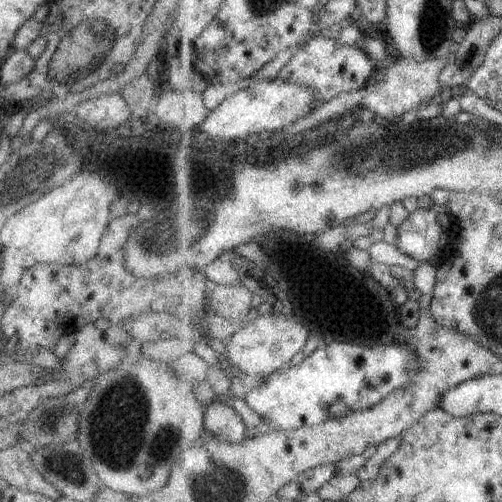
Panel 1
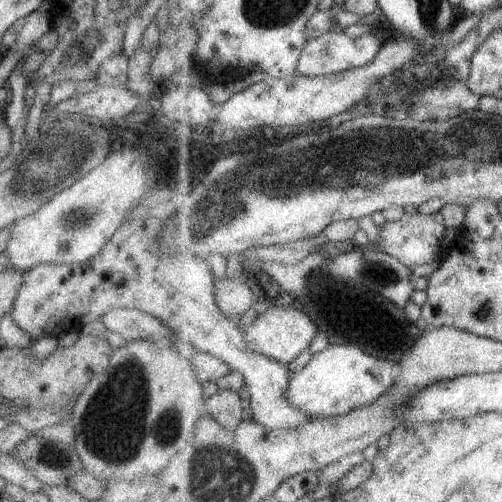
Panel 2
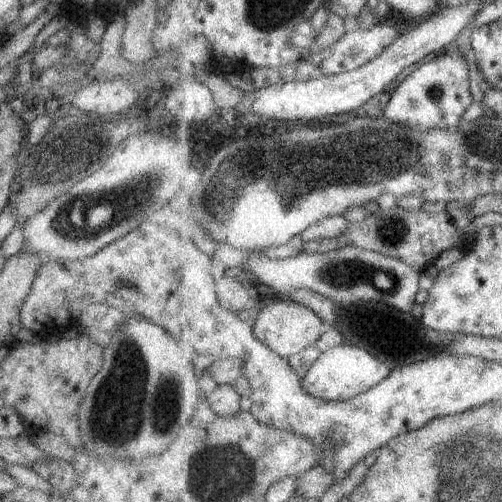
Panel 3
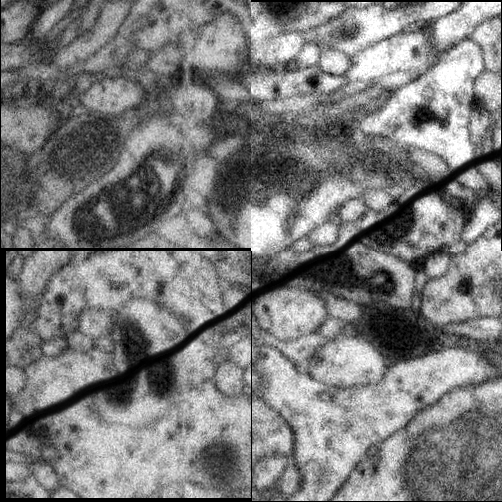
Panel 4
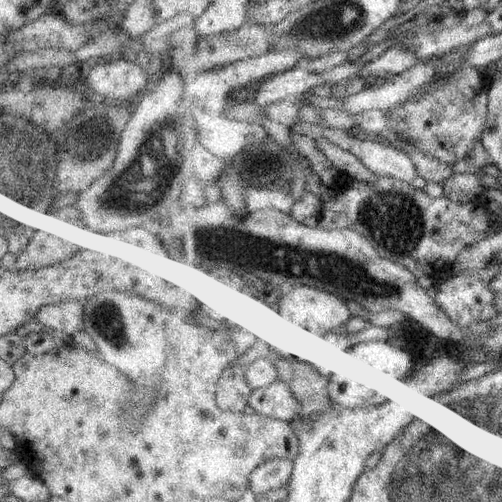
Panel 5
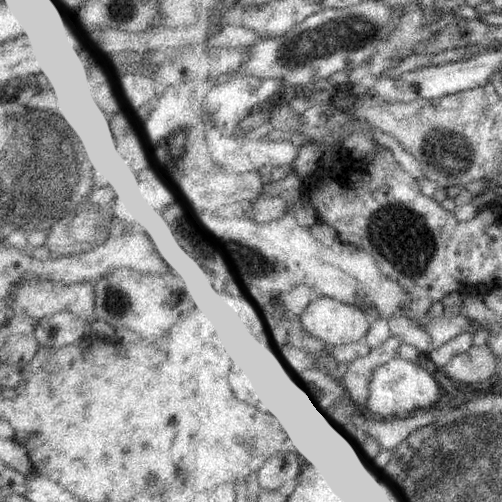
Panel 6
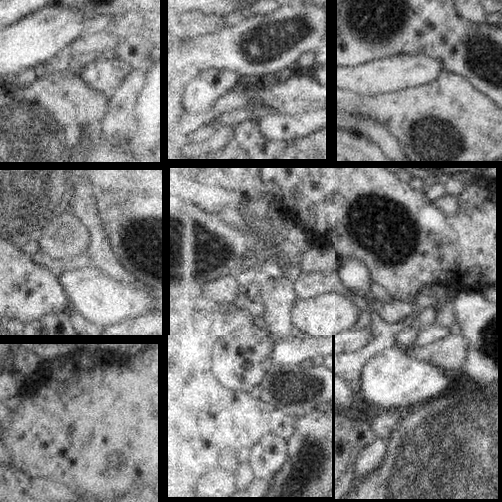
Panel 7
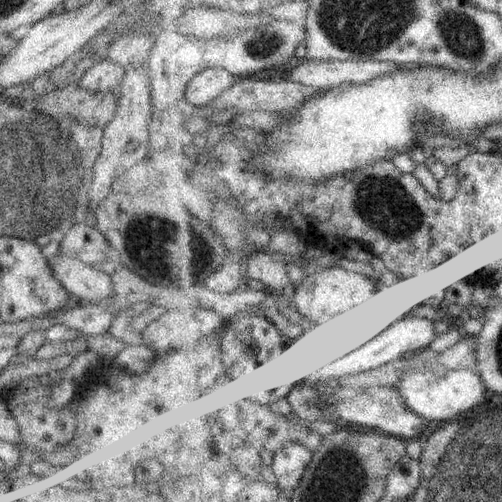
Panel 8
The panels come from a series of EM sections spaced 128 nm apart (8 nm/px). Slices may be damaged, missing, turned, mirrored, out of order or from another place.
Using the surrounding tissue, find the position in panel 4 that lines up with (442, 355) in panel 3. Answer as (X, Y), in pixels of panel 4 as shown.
(439, 347)

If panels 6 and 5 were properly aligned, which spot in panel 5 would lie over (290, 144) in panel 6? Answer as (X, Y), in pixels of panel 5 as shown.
(278, 130)

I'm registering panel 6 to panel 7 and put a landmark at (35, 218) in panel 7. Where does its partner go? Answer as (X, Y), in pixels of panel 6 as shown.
(57, 213)

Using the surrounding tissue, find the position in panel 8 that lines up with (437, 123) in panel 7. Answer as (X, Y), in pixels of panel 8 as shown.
(427, 115)

